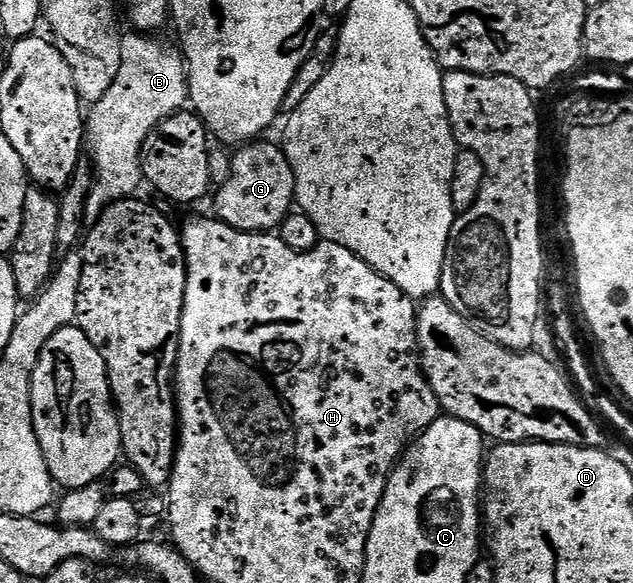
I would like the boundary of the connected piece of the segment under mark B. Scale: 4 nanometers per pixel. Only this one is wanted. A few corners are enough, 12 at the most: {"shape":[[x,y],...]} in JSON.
{"shape":[[126,32],[88,114],[86,217],[137,195],[142,146],[188,102],[179,47]]}

